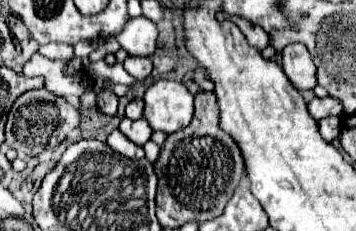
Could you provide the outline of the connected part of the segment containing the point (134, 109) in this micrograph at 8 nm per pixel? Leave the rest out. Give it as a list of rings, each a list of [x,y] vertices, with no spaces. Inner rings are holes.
[[[134,98],[134,100],[126,106],[126,118],[130,118],[130,120],[142,118],[142,112],[144,112],[144,100],[142,100],[142,98]]]

